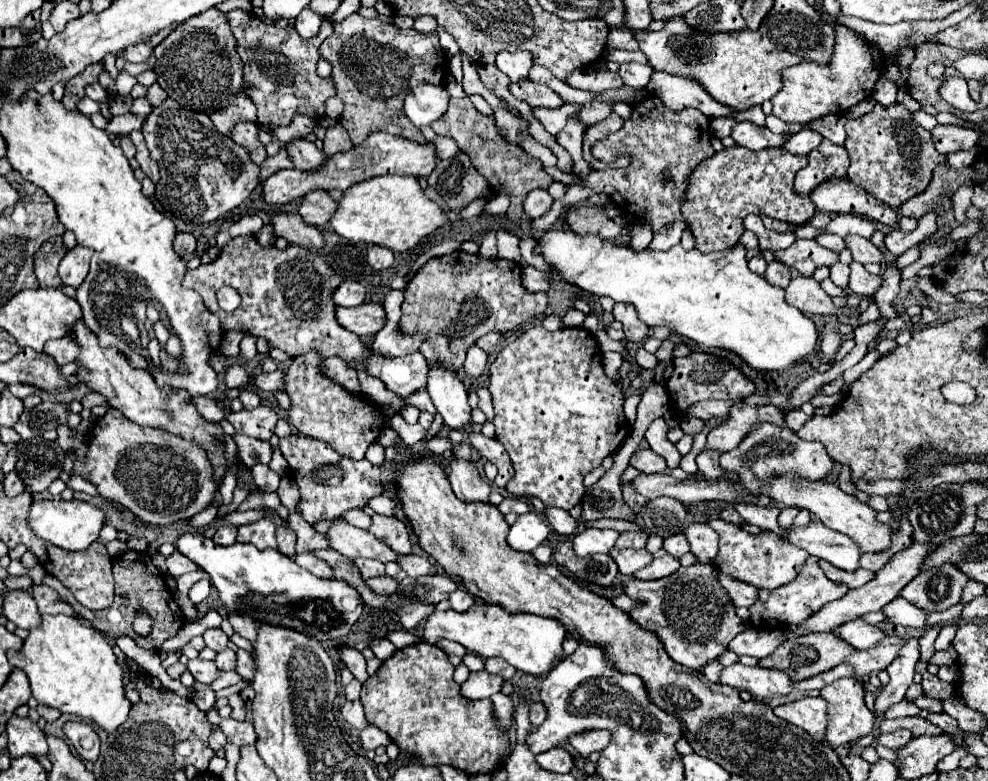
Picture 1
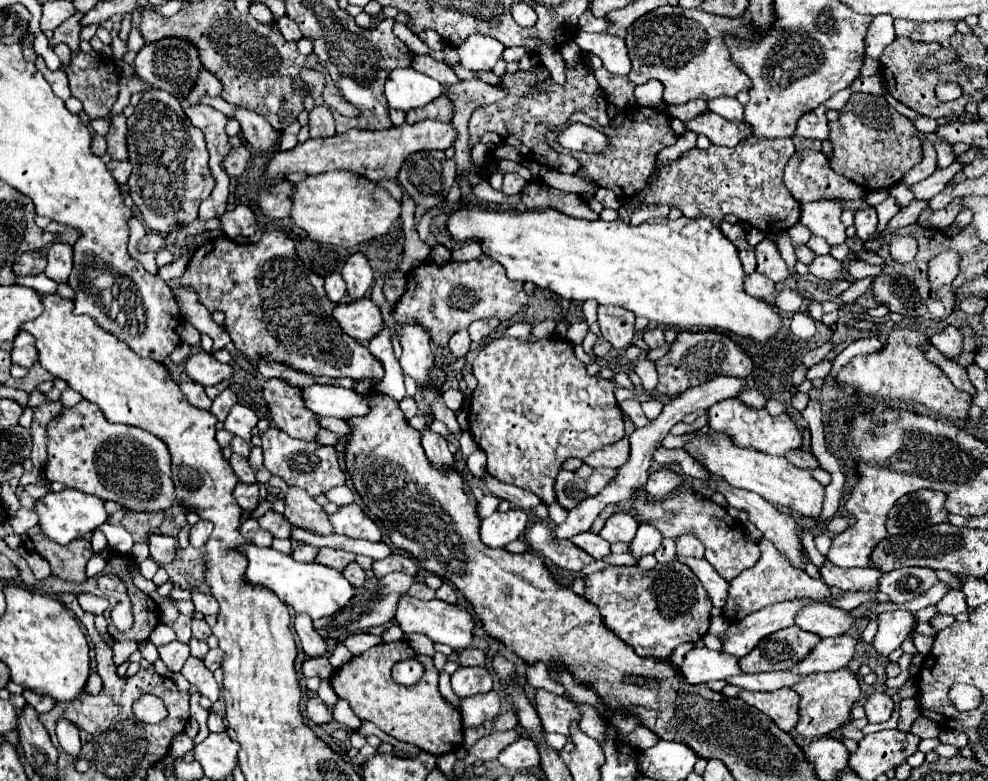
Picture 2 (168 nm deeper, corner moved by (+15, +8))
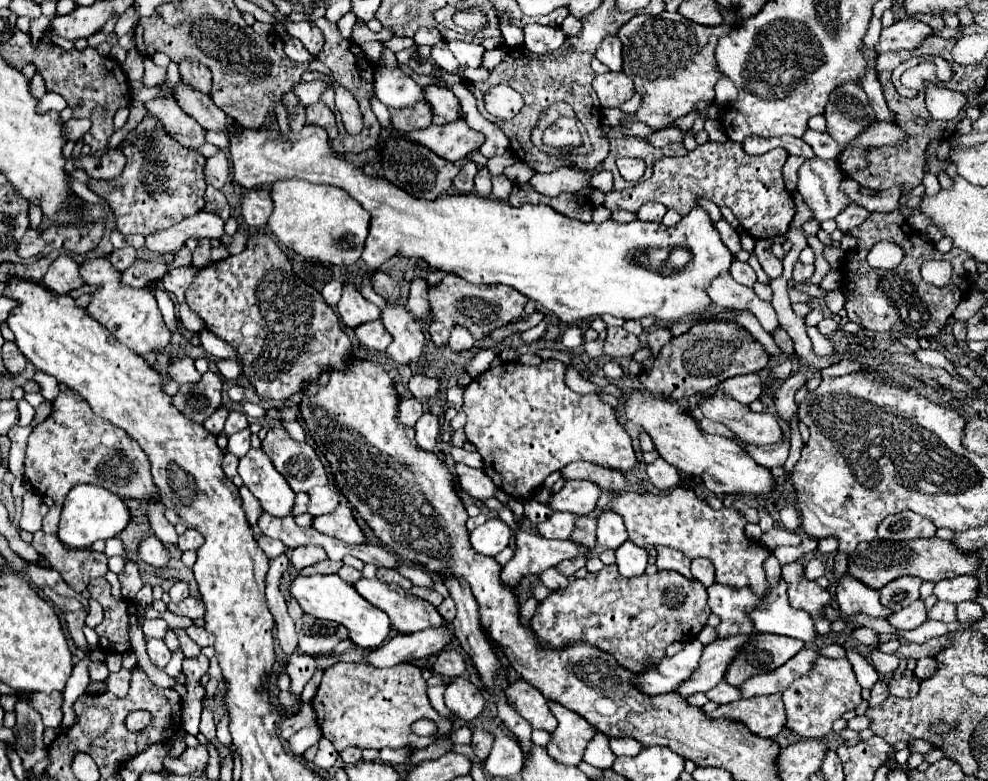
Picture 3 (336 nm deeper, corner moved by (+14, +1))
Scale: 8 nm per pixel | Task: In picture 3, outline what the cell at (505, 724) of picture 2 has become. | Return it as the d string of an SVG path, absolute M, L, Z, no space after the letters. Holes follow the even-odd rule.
M474 731L474 737L472 737L472 749L478 757L478 761L484 761L492 749L492 735L486 733L486 731Z

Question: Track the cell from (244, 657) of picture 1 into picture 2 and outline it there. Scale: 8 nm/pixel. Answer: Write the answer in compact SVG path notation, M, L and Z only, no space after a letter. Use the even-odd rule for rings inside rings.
M215 648L215 650L209 650L209 654L203 658L205 666L209 670L217 670L221 668L221 662L223 662L223 654L221 654L221 648Z

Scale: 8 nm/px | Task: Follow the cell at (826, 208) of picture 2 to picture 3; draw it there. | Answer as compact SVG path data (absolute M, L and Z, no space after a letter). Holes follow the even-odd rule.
M818 157L806 159L798 169L798 193L814 211L818 221L834 219L850 199L838 189L844 179L838 161L822 161Z

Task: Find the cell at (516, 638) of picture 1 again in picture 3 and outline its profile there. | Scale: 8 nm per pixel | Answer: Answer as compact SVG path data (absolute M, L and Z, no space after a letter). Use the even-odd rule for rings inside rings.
M360 579L352 585L366 601L374 607L386 611L392 627L398 633L416 633L426 627L438 627L446 623L436 607L420 597L414 597L410 591L404 591L400 585L388 585L384 581Z

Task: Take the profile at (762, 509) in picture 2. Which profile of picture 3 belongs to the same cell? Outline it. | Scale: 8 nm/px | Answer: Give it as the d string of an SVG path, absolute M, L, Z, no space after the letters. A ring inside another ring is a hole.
M794 561L786 567L782 567L782 577L788 581L788 601L794 609L802 609L814 617L814 629L818 629L818 635L830 633L830 621L824 617L824 607L832 603L832 595L818 587L814 581L802 579L802 563Z

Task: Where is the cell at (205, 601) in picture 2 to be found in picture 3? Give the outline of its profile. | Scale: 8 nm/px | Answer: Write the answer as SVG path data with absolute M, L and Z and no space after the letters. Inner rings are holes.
M186 597L184 601L170 601L168 603L168 611L170 613L176 613L180 617L188 617L188 619L196 619L196 617L202 617L204 615L204 603L198 601L198 599L192 599L192 597Z

